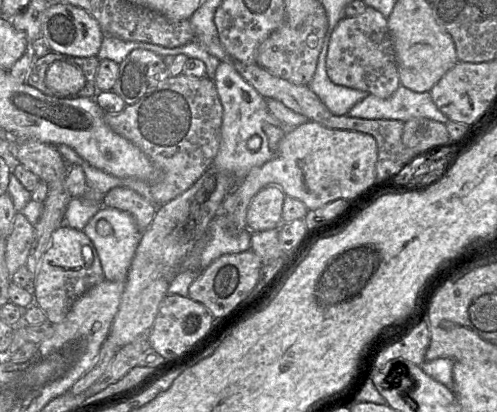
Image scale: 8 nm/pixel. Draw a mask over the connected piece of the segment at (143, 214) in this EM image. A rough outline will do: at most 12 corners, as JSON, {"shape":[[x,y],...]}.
{"shape":[[126,187],[105,194],[102,206],[128,212],[141,232],[157,211]]}

